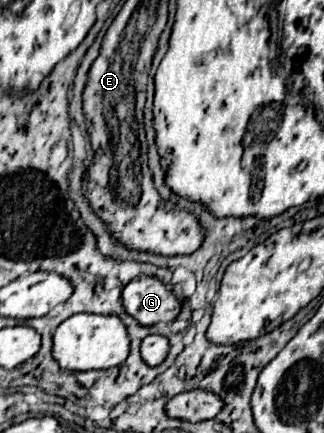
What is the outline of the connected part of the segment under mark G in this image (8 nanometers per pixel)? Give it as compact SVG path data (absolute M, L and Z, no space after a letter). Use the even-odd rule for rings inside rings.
M156 277L130 281L122 291L122 303L128 315L146 327L170 323L180 313L180 303L174 293Z

